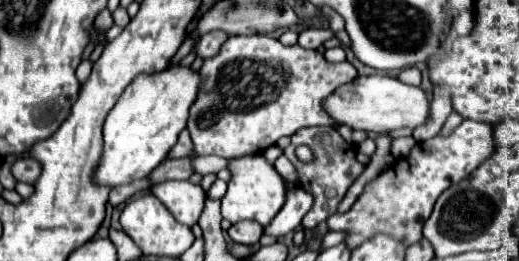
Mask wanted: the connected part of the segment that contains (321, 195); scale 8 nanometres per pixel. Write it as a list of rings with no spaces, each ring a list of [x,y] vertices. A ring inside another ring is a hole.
[[[313,126],[313,128],[301,128],[299,132],[295,132],[291,136],[291,144],[285,148],[285,156],[291,160],[291,164],[297,170],[297,184],[301,190],[311,192],[313,196],[313,206],[311,210],[305,214],[305,218],[301,220],[301,226],[311,230],[315,228],[319,222],[327,220],[327,216],[335,214],[337,204],[343,200],[345,192],[349,190],[349,186],[353,184],[353,180],[363,172],[363,164],[359,164],[355,160],[355,148],[349,146],[333,126]],[[297,146],[309,146],[315,152],[315,160],[311,164],[303,164],[295,158],[295,148]]]

